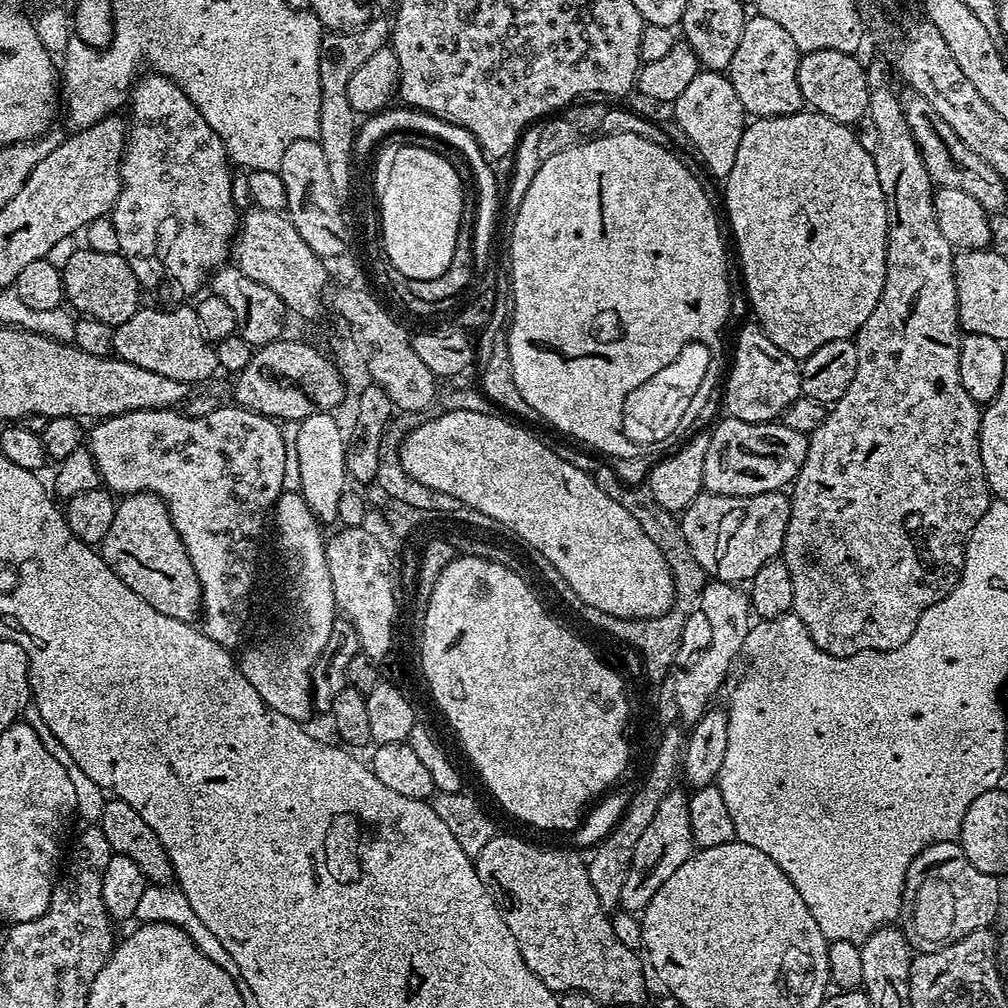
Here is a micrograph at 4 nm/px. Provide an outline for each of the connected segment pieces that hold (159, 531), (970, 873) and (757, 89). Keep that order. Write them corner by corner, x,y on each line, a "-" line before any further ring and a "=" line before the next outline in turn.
134,492
125,495
117,503
114,523
110,525
110,534
106,534
102,545
102,555
104,561
118,574
118,578
122,578
122,582
126,582
126,586
130,586
130,590
134,590
138,598
150,602
154,610
170,618
189,622
195,621
201,615
202,590
194,562
190,560
190,554
161,496
155,496
153,492
=
947,840
937,844
928,844
926,850
919,852
906,870
902,909
904,939
913,949
920,952
933,952
935,948
961,940
966,932
977,928
988,928
991,920
997,919
998,916
999,885
997,877
980,872
972,865
959,843
=
759,14
745,19
742,38
738,38
738,50
734,50
734,58
730,58
726,75
734,86
734,94
738,94
738,102
742,102
749,117
785,116
805,107
802,90
798,90
801,55
790,34
786,34
778,22

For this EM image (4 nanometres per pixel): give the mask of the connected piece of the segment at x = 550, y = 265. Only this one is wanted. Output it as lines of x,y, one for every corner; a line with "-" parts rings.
610,134
609,136
597,136
590,140
585,140
583,144
578,146
570,146
566,150
562,150
558,154
554,154
550,158
539,161
533,181
530,182
526,194
521,198
521,205
518,207
517,217
514,218
514,224
510,231
512,237
512,251
510,257
513,264
512,286
511,286
511,316
516,319
516,328
509,328
512,337
508,339
510,342
510,366
514,374
514,386
518,386
518,390
522,390
522,398
526,398
526,402
532,407
537,417
548,424
553,424
560,432
565,432
568,436
573,436
576,440
581,440
584,444
589,444
597,453
603,454
608,448
613,447
617,438
620,437
627,441
635,434
632,431
632,418
628,412
628,402
630,396
636,390
642,390
642,386
648,384
648,376
652,376
652,372
656,372
656,368
664,368
668,370
672,364
676,364
676,352
680,352
680,348
684,348
684,344
688,344
688,340
696,340
700,326
726,326
728,319
728,256
724,253
724,240
720,237
720,224
716,221
716,212
712,209
712,200
708,197
706,189
700,185
700,180
671,152
668,148
663,148
663,143
655,140
647,140
638,134

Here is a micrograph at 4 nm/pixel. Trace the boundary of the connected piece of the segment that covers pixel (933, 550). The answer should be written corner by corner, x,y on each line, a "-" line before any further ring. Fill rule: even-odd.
868,64
868,115
874,118
874,126
878,126
878,146
874,153
878,170
878,186
882,186
882,194
886,198
888,211
888,253
886,254
886,282
882,294
878,298
878,306
874,306
874,314
866,318
854,337
858,350
858,370
854,374
854,382
850,382
846,394
838,398
836,403
827,409
828,417
808,436
806,462
798,470
795,480
790,485
790,522
786,526
786,538
782,559
790,570
790,578
794,586
794,602
792,611
806,626
810,638
826,654
831,656
853,656
866,650
894,650
902,646
904,640
914,634
914,626
918,626
918,618
930,606
944,600
960,581
960,572
964,569
964,544
972,528
986,514
990,503
988,483
984,477
984,467
980,457
980,418
981,409
975,400
966,394
960,377
960,338
962,329
958,323
960,315
956,305
956,279
954,278
954,249
946,238
942,238
942,230
938,230
938,222
934,214
934,185
926,166
920,158
910,128
906,126
904,111
899,97
888,85
888,76
884,73
885,65

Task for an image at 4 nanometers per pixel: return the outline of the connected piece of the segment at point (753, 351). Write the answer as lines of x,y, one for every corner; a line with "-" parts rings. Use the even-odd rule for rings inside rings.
751,322
752,324
748,324
744,329
741,330
740,333
736,336
736,349
731,349
730,352
730,364
732,360
732,369
727,369
726,379
722,384
722,392
724,388
724,404
728,409
726,409
727,415
733,416
734,418
738,418
742,422
754,422
755,424
771,424
773,422
779,421
781,417
784,415
784,411
794,403
801,396
800,391
800,364
795,360
793,356
790,354
786,354
782,350
778,350
778,346
774,346
774,342
770,342
770,338
765,334
764,329
760,327
759,323

